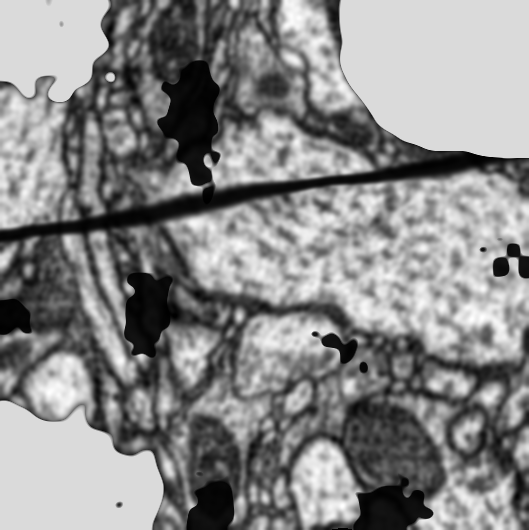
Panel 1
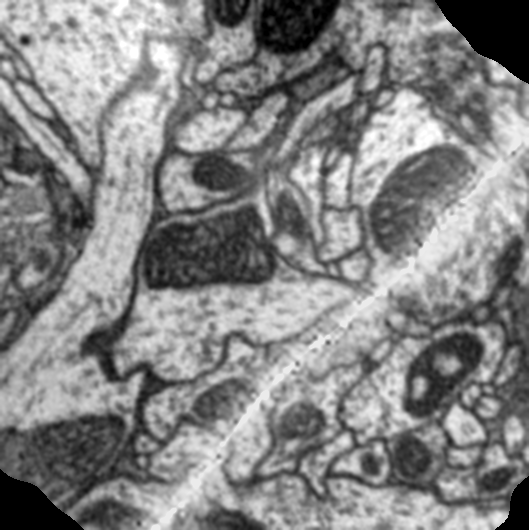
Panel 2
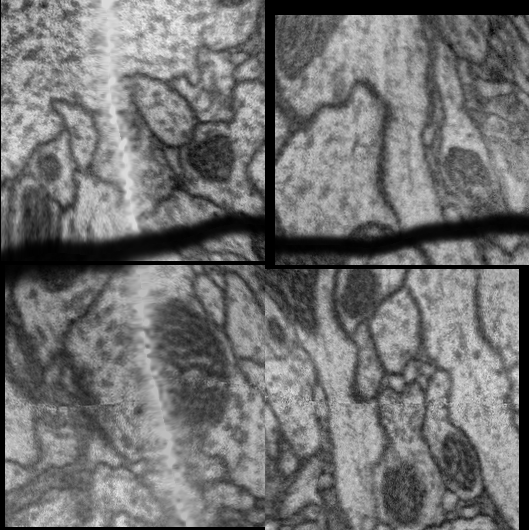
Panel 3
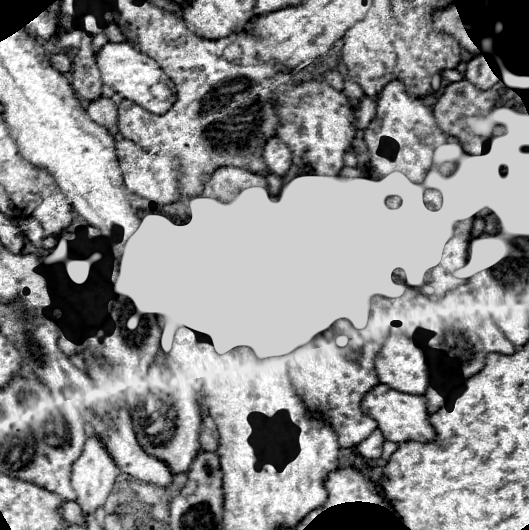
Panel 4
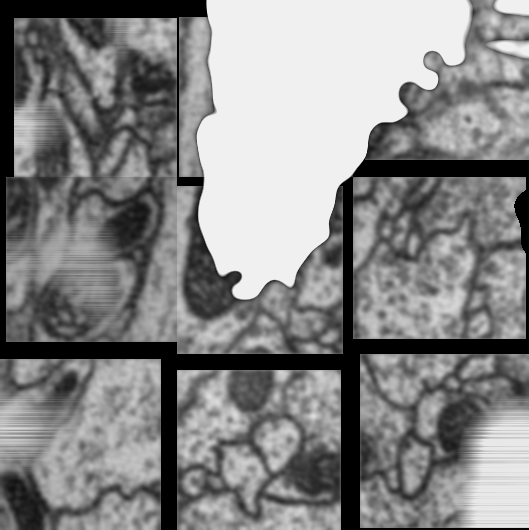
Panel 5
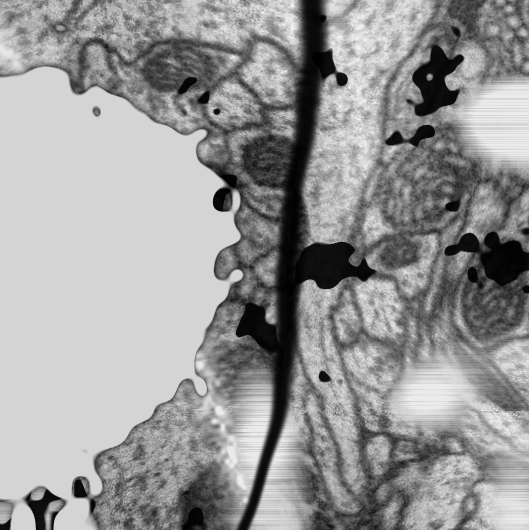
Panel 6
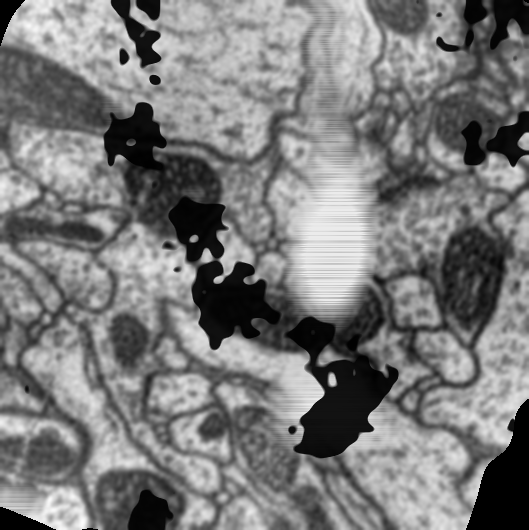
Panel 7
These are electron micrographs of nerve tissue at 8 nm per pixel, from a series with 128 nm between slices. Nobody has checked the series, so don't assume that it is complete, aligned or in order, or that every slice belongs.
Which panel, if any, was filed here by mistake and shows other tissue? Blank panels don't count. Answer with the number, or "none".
1

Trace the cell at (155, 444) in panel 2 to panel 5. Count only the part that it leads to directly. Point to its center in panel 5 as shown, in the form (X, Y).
(192, 483)

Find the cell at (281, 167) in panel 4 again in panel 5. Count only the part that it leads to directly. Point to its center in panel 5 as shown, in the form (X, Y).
(358, 183)

